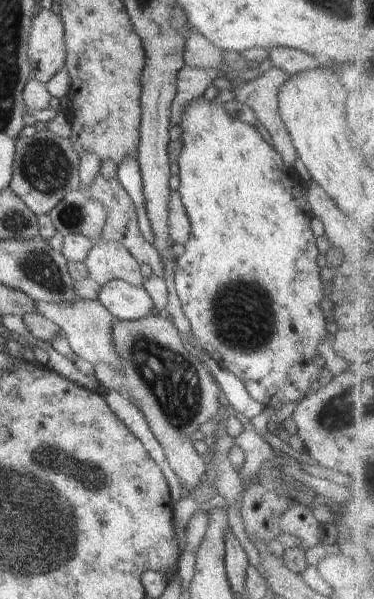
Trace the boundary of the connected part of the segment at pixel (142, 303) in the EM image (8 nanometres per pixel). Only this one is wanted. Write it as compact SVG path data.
M113 279L104 284L97 300L114 316L115 320L136 321L151 313L153 302L143 287Z

